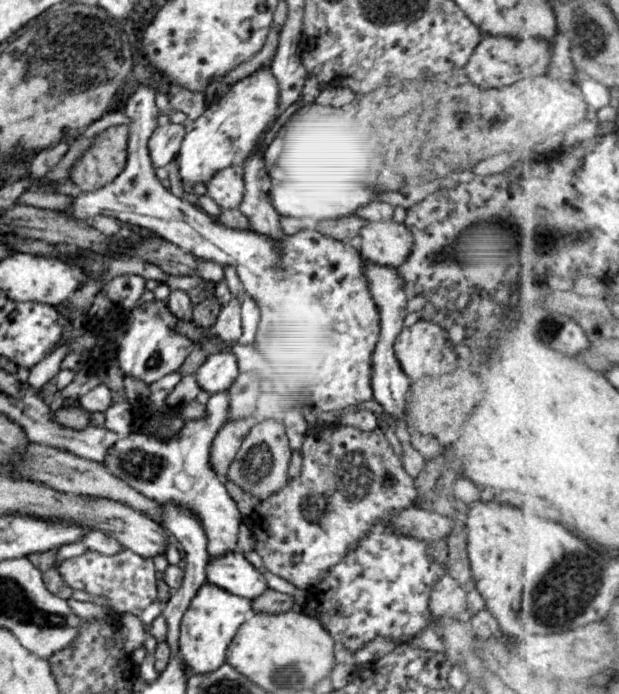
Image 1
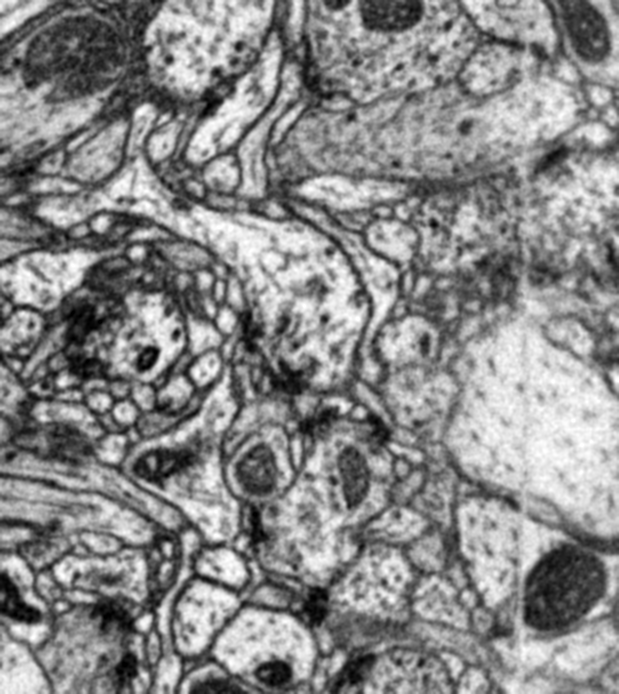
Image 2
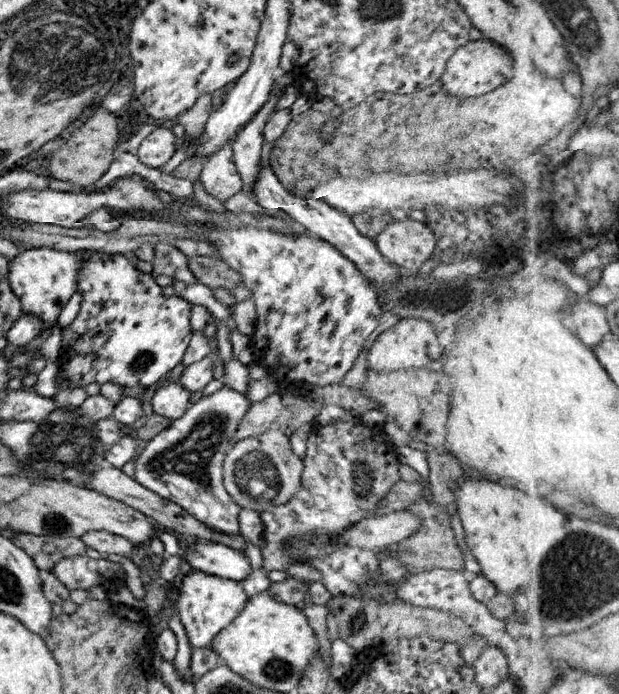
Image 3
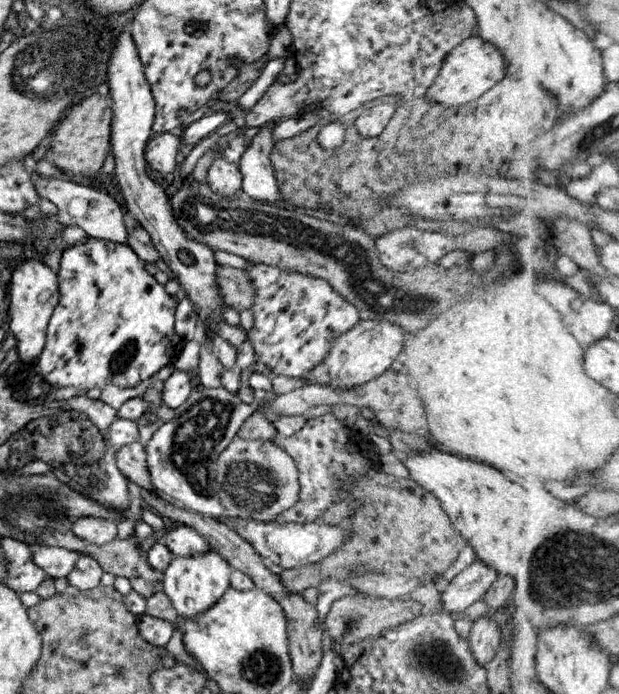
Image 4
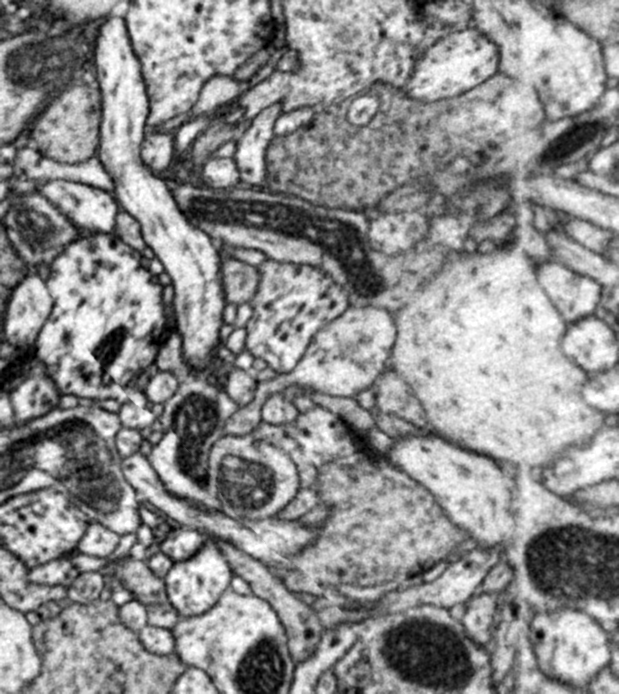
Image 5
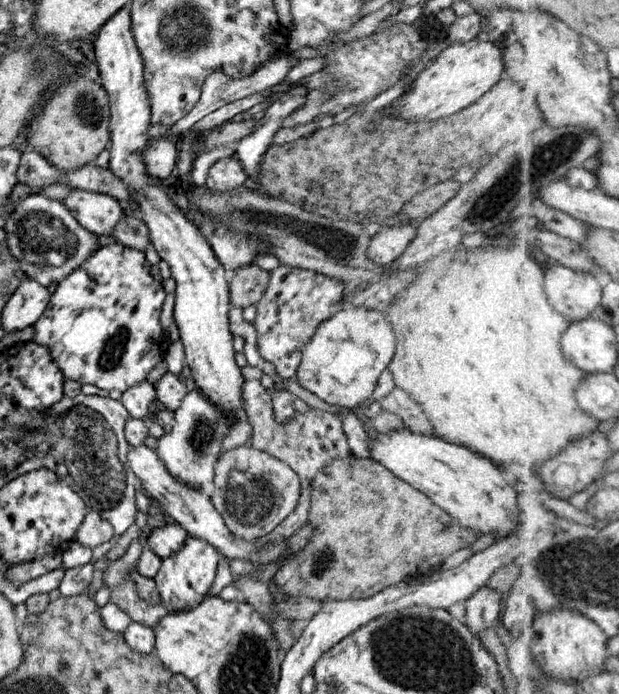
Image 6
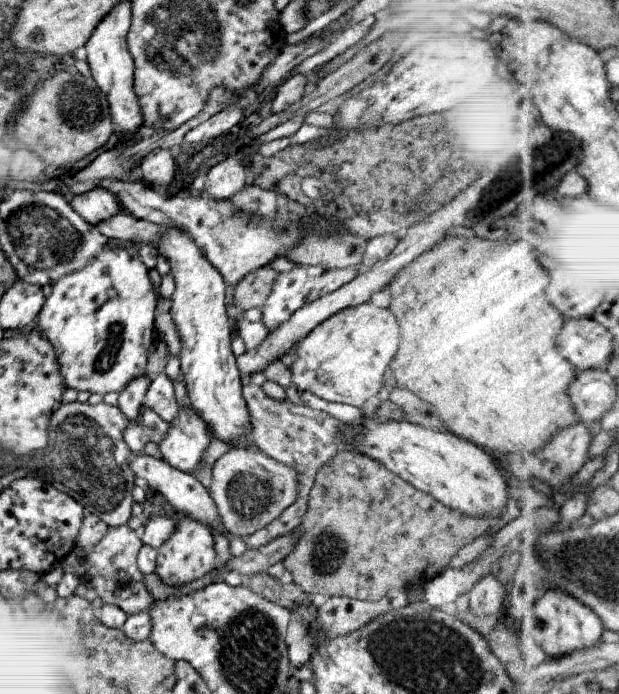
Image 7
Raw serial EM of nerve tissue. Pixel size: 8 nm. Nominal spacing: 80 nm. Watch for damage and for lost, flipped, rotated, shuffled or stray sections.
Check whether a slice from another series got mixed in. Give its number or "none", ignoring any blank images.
none

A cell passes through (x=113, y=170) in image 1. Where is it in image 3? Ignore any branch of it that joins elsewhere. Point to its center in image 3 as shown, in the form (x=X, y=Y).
(x=85, y=155)

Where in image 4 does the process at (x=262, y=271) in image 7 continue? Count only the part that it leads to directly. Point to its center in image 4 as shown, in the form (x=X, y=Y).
(x=238, y=292)

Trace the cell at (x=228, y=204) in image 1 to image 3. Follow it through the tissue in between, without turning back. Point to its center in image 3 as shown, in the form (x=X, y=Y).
(x=220, y=177)

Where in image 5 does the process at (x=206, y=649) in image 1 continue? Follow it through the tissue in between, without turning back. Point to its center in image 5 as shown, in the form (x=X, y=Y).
(x=192, y=587)

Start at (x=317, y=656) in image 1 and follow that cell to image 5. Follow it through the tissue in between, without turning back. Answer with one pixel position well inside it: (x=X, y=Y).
(x=240, y=644)

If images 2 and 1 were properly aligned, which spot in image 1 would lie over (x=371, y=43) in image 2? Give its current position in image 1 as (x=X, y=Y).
(x=369, y=36)

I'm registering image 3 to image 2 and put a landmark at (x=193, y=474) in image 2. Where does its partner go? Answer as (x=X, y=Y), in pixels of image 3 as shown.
(x=194, y=473)

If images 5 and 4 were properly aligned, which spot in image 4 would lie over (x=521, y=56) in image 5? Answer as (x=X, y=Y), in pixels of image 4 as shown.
(x=523, y=58)

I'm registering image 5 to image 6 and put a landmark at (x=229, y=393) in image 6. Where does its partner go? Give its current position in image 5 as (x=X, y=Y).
(x=220, y=388)

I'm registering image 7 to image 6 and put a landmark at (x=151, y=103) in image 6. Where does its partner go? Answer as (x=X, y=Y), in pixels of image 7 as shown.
(x=151, y=108)

